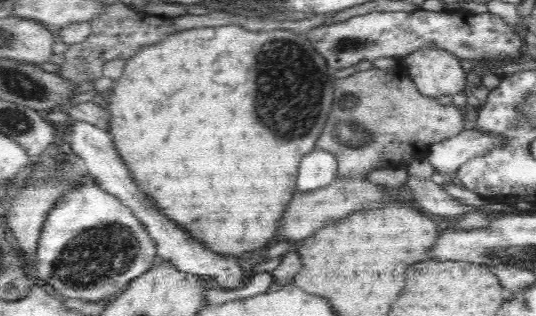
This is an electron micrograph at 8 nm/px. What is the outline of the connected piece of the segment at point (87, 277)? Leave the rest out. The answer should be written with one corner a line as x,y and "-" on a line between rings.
93,182
58,198
44,221
34,264
38,278
66,299
110,300
156,264
156,246
132,209

